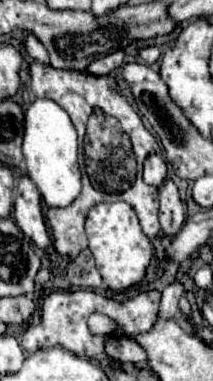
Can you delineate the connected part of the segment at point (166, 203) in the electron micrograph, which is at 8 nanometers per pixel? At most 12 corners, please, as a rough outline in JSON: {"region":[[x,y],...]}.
{"region":[[174,181],[160,187],[160,227],[176,235],[184,207]]}

